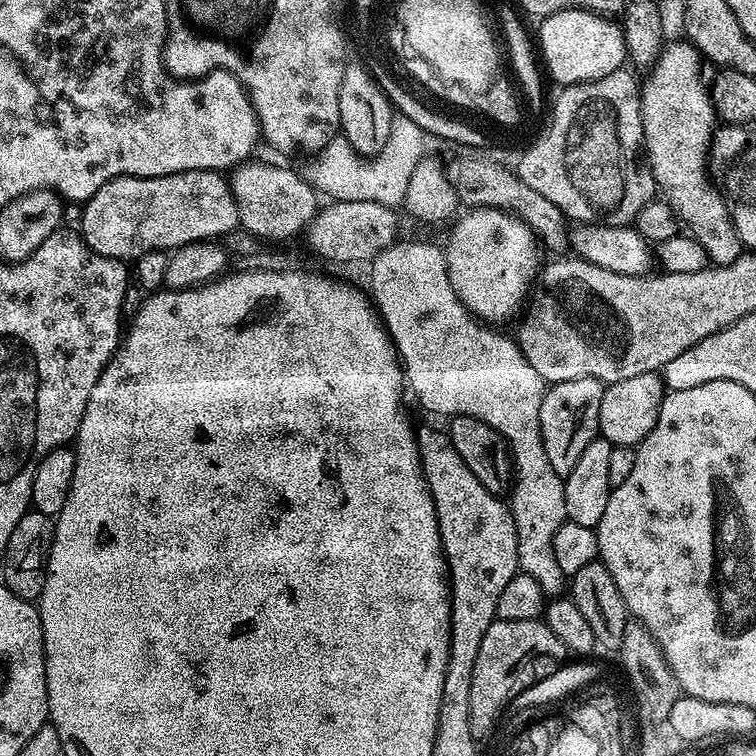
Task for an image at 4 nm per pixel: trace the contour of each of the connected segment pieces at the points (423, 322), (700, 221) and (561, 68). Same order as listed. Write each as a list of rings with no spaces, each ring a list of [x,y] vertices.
[[[401,240],[389,244],[388,247],[381,248],[380,252],[372,257],[370,261],[370,267],[372,267],[370,298],[382,319],[383,325],[388,329],[388,336],[396,345],[396,351],[400,354],[407,387],[410,389],[411,395],[413,392],[416,395],[417,402],[428,412],[437,412],[438,415],[444,416],[443,418],[475,416],[484,424],[489,424],[494,430],[498,430],[504,435],[514,459],[514,483],[510,489],[510,497],[512,496],[510,507],[514,518],[514,526],[516,527],[516,537],[518,538],[519,571],[530,574],[530,578],[534,578],[534,582],[538,582],[538,586],[542,586],[545,597],[563,597],[566,592],[566,578],[562,574],[562,569],[558,566],[558,561],[554,558],[554,534],[558,530],[558,526],[562,526],[567,520],[568,515],[566,514],[566,498],[564,497],[564,477],[558,475],[554,470],[554,466],[550,466],[550,462],[546,458],[546,446],[542,446],[540,411],[542,410],[542,398],[546,391],[546,381],[540,377],[538,370],[534,370],[534,366],[530,366],[530,362],[526,362],[519,343],[515,339],[507,340],[506,337],[499,336],[496,333],[499,331],[489,330],[481,321],[469,313],[468,307],[458,298],[458,294],[454,294],[454,286],[450,286],[446,258],[441,249],[436,249],[432,244],[423,244],[420,240],[404,240],[401,244],[400,242]]]
[[[668,42],[661,47],[659,56],[651,65],[652,73],[642,80],[640,89],[640,113],[644,127],[642,148],[646,153],[647,167],[652,169],[652,176],[656,179],[657,189],[675,212],[679,223],[705,247],[713,265],[729,264],[740,257],[745,246],[736,233],[725,193],[717,185],[716,189],[708,177],[708,147],[712,144],[712,131],[716,128],[716,122],[718,124],[718,115],[715,105],[712,104],[709,85],[706,82],[704,85],[700,62],[702,63],[701,52],[693,44]]]
[[[567,8],[543,17],[538,24],[538,52],[547,75],[552,75],[557,85],[567,86],[606,78],[606,74],[614,74],[614,70],[625,67],[628,47],[624,41],[624,29],[612,20],[615,19],[586,8]]]

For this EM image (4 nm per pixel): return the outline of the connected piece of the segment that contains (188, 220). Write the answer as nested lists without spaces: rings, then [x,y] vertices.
[[[186,170],[165,176],[119,176],[106,182],[89,200],[83,201],[78,231],[88,246],[103,256],[134,262],[142,254],[155,250],[181,248],[199,240],[215,241],[237,229],[238,206],[231,183],[219,171]]]

